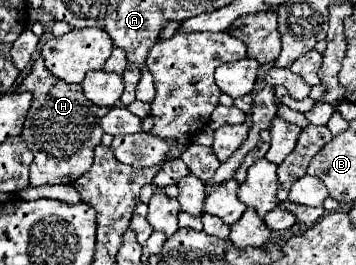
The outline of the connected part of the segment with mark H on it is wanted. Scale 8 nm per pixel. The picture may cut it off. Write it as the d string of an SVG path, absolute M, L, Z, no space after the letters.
M39 55L29 75L19 83L17 91L31 91L33 103L25 119L23 141L33 151L35 159L31 163L31 185L51 185L51 183L73 183L93 165L93 149L101 143L101 119L107 115L107 107L97 107L85 99L81 85L69 85L55 79L43 65Z

